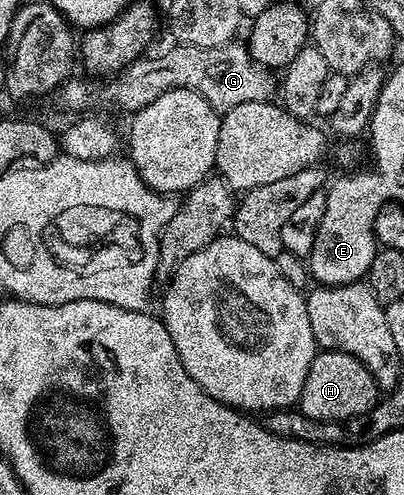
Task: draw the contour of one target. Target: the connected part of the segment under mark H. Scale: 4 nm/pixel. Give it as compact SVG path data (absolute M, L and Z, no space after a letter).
M320 349L313 364L309 364L297 409L299 413L313 420L344 422L362 414L370 414L372 408L379 403L380 397L381 391L369 368L365 368L365 364L357 360L357 356L340 350Z

